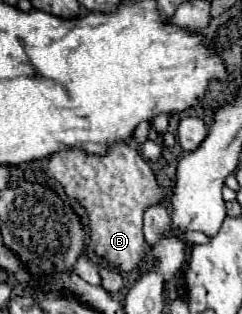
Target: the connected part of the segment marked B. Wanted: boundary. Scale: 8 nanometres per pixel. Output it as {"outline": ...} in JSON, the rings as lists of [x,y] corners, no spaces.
{"outline":[[[115,143],[103,157],[85,155],[81,149],[59,151],[51,155],[47,173],[63,185],[69,199],[79,201],[85,209],[93,251],[121,273],[135,271],[143,263],[147,249],[141,231],[143,213],[147,207],[163,203],[169,195],[169,189],[157,183],[151,165],[143,161],[137,149],[127,143]]]}

